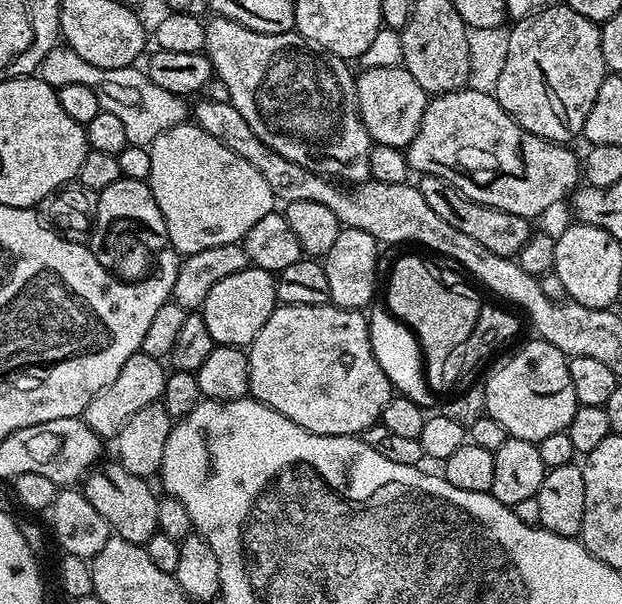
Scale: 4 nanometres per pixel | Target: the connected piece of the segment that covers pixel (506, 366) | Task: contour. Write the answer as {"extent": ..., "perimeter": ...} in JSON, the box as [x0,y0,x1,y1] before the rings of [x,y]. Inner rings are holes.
{"extent":[484,338,580,442],"perimeter":[[[541,338],[524,345],[511,360],[504,361],[490,377],[485,377],[484,383],[486,415],[504,426],[507,437],[539,442],[549,435],[565,432],[572,414],[580,407],[576,390],[572,390],[569,359]]]}

